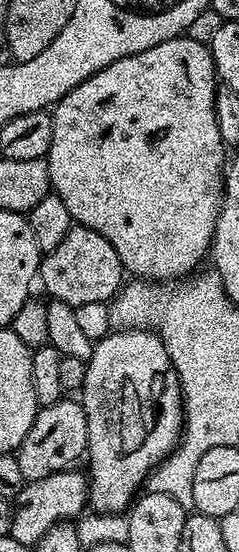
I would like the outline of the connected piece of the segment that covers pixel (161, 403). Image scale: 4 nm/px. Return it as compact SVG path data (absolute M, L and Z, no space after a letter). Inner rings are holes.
M115 330L110 336L95 344L93 354L88 358L85 370L85 382L81 389L81 403L87 419L87 451L85 453L85 475L87 477L87 503L99 514L123 514L130 509L137 493L144 487L147 476L164 460L178 445L183 435L183 393L179 390L179 379L167 357L165 346L158 336L146 330Z

